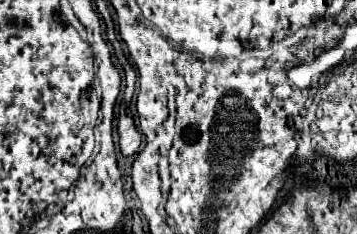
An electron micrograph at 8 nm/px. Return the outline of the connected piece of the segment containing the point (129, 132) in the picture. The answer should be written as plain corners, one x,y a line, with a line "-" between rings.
121,113
117,119
117,133
119,133
119,147
125,157
135,155
141,145
139,131
133,121
133,113

